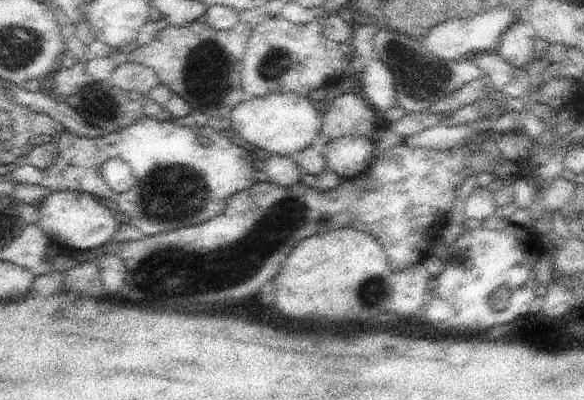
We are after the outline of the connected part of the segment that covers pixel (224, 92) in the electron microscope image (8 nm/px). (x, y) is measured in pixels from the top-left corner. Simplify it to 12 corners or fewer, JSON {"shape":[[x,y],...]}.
{"shape":[[168,25],[128,61],[226,123],[254,25]]}

